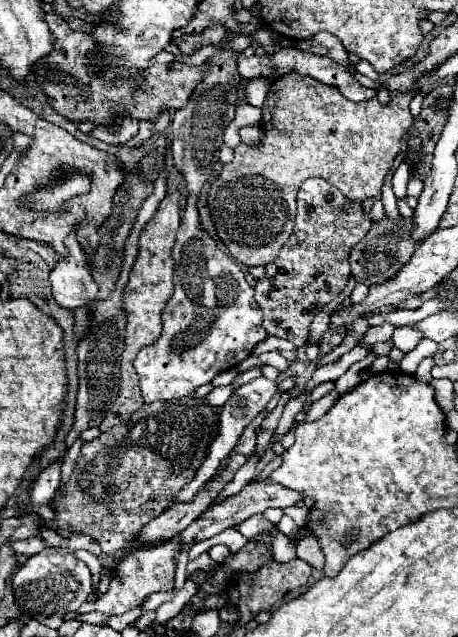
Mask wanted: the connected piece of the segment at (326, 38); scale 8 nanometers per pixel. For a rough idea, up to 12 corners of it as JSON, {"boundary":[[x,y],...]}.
{"boundary":[[335,35],[295,41],[301,51],[325,55],[349,67],[349,53]]}

